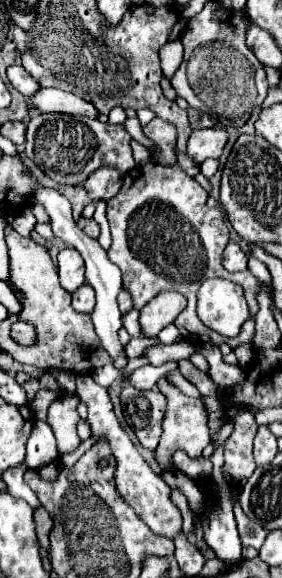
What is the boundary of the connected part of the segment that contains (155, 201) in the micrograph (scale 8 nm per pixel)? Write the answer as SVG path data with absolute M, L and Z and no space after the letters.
M153 118L147 126L143 126L143 134L155 144L151 162L145 166L135 166L131 172L127 172L123 176L119 194L107 202L107 220L113 236L113 244L107 250L109 260L121 268L123 284L131 292L137 310L141 310L161 290L177 290L189 300L187 308L175 320L175 326L185 340L195 340L197 346L207 342L215 342L217 346L229 344L231 348L251 344L251 336L255 334L253 320L245 322L243 332L237 338L225 338L211 330L207 332L207 326L199 322L195 312L195 294L207 278L237 282L243 286L249 310L255 316L259 310L257 294L261 282L249 270L231 274L223 268L221 254L229 242L229 228L223 222L221 210L211 210L207 206L207 192L179 168L175 156L175 126L161 118Z

